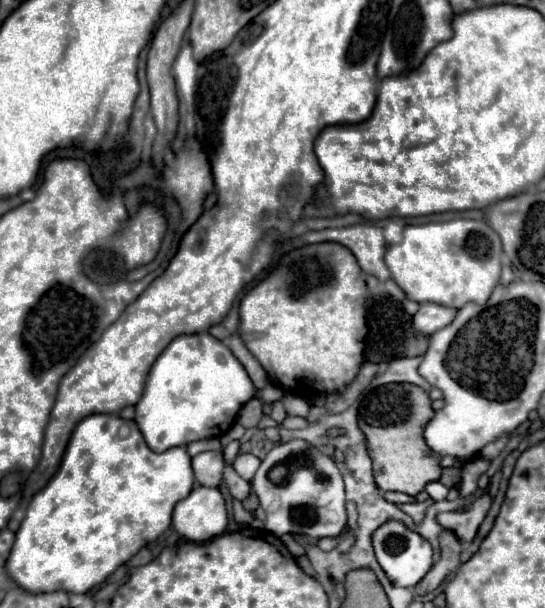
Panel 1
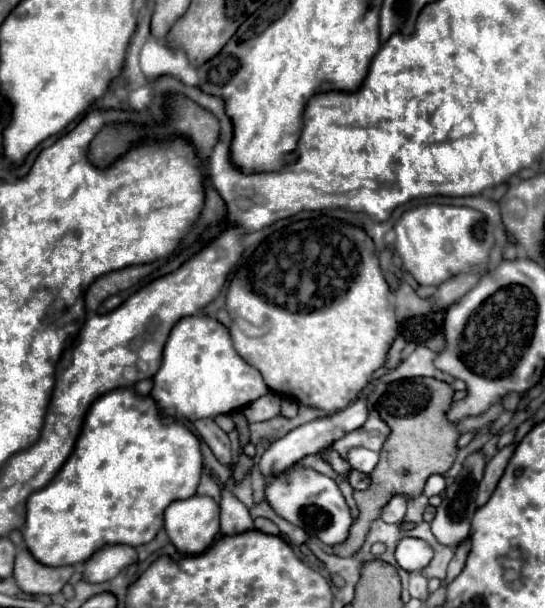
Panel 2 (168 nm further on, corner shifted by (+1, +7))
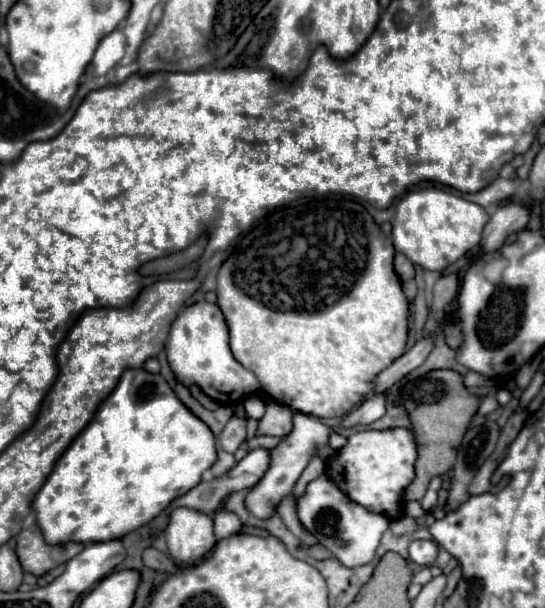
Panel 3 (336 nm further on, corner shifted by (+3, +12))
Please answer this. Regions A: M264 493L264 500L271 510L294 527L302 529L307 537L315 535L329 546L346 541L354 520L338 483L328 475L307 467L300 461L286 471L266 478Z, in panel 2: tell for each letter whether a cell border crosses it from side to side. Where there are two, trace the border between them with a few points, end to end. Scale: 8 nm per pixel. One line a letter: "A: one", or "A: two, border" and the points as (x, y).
A: one

